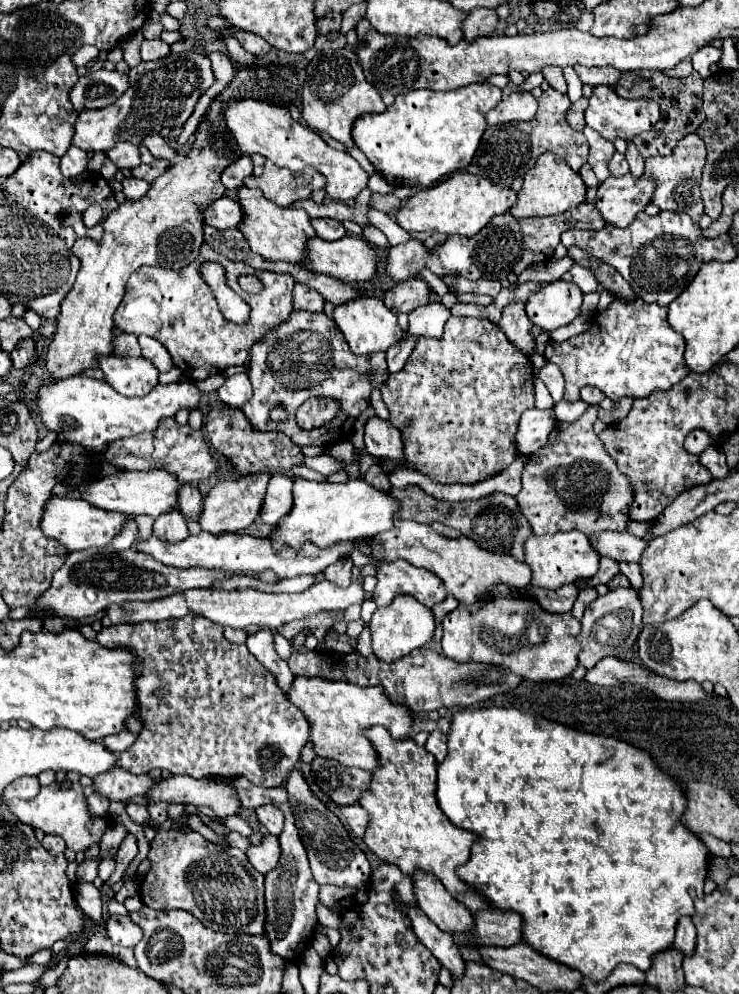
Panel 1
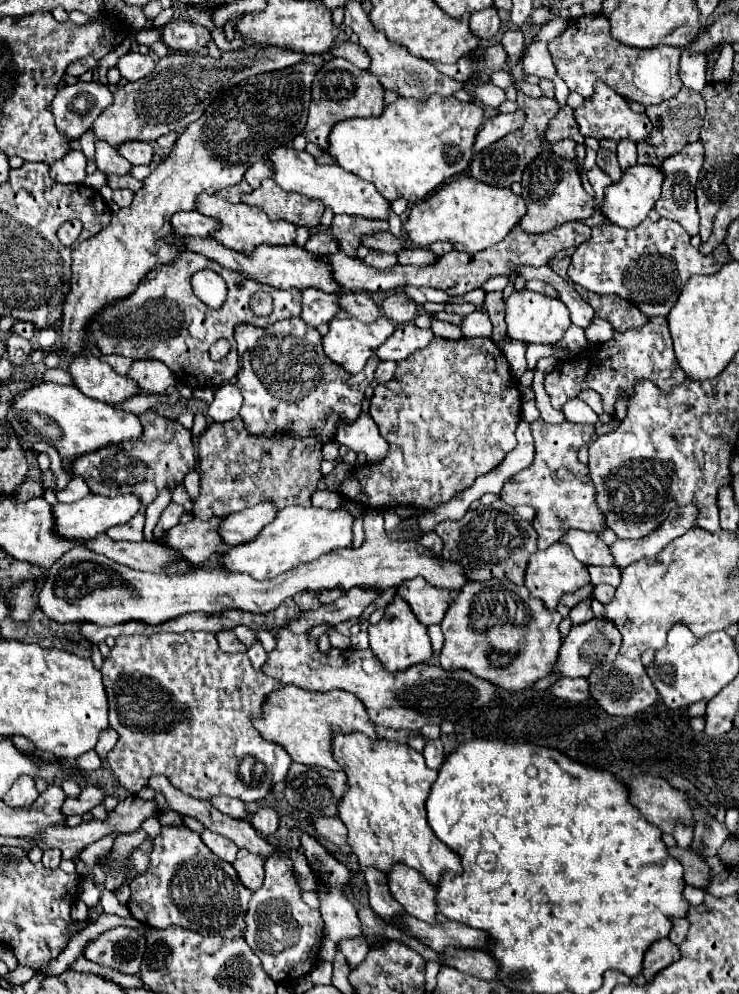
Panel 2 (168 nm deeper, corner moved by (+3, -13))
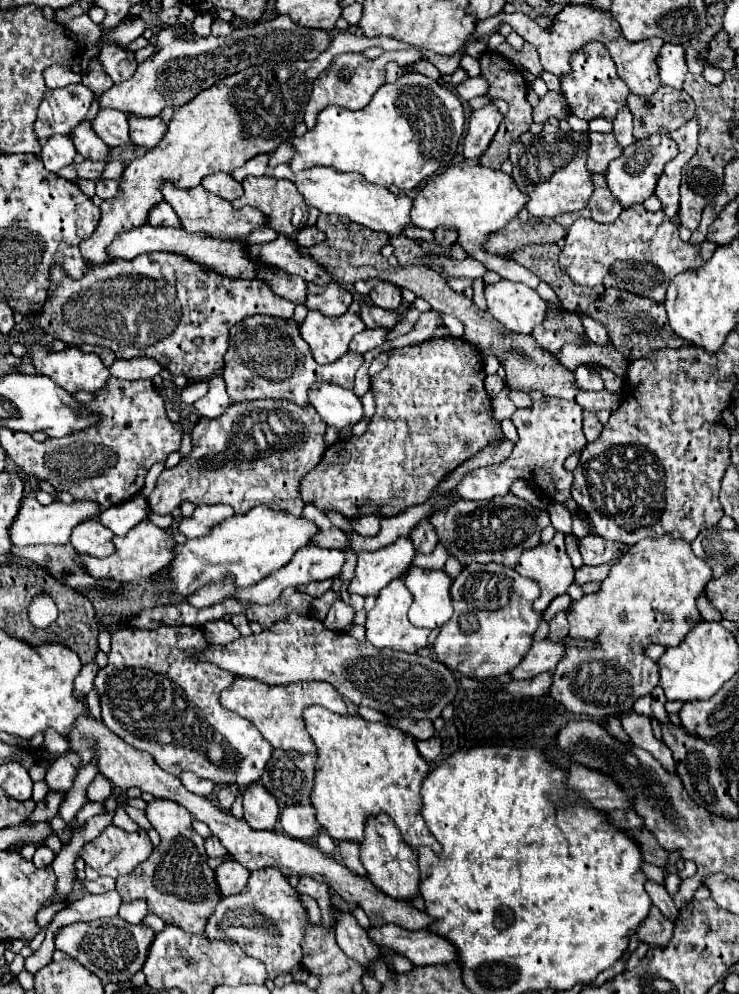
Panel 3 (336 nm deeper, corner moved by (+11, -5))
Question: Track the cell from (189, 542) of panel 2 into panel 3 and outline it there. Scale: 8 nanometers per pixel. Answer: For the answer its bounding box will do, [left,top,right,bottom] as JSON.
[82,520,176,582]

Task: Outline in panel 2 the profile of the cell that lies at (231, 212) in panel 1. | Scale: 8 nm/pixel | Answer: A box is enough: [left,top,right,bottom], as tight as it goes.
[170,210,218,238]

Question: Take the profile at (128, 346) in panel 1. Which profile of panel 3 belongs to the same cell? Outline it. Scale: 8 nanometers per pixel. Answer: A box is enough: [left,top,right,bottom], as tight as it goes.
[80,344,116,368]

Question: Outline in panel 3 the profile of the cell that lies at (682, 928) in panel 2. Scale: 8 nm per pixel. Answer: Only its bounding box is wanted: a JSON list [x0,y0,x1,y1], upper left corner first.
[646,880,678,922]

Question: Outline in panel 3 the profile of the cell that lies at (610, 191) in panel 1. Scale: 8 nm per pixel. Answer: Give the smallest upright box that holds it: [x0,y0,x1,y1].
[606,136,678,210]

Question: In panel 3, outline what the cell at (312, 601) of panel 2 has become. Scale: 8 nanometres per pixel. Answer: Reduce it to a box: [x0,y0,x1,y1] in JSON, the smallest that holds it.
[310,589,337,620]

